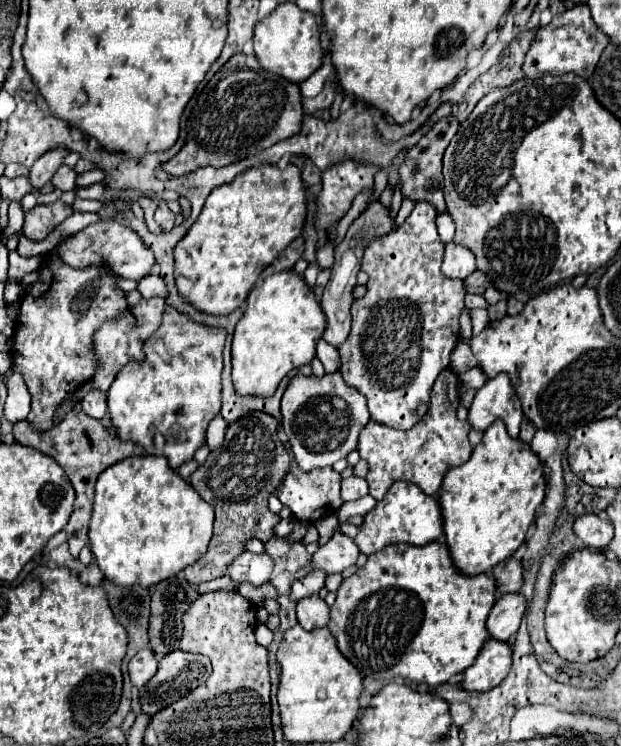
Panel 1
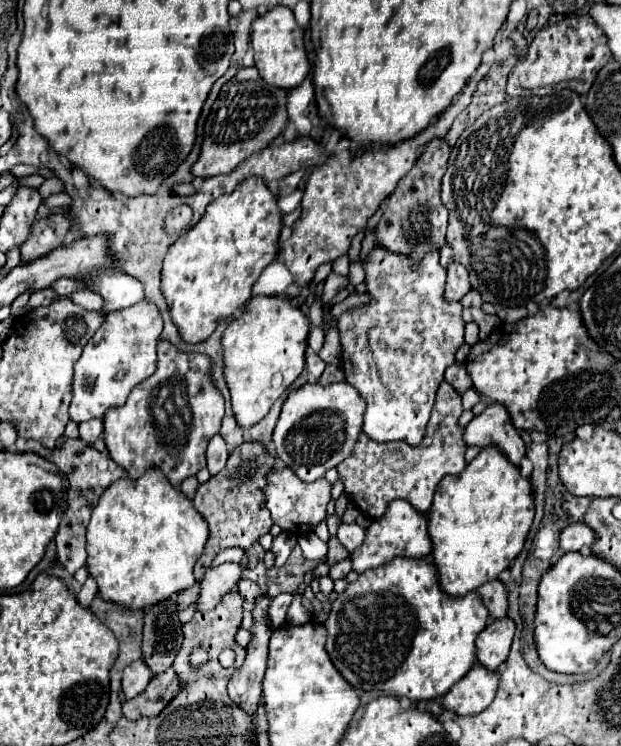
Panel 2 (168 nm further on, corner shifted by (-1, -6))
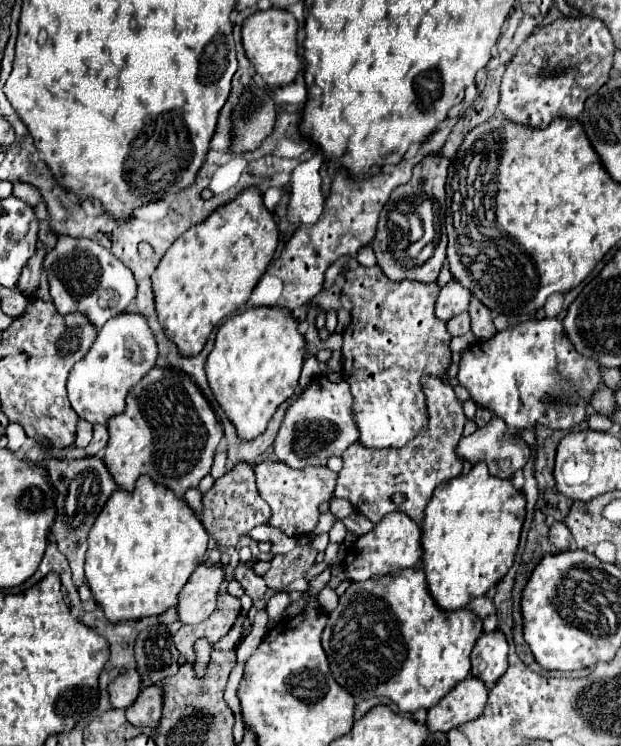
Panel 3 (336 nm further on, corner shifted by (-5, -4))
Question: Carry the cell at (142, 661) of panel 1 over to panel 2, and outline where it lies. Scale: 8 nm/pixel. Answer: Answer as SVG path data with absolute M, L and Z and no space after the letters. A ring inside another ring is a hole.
M143 659L133 661L123 671L121 687L123 687L125 699L133 699L135 695L139 695L149 685L149 681L151 681L151 671L145 667L145 661Z

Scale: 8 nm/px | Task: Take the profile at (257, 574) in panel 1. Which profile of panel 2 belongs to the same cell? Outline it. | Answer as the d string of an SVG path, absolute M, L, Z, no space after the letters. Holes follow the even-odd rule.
M223 563L205 571L203 579L199 581L201 593L197 599L197 611L211 611L221 601L225 593L229 593L237 581L241 579L241 565L239 563Z

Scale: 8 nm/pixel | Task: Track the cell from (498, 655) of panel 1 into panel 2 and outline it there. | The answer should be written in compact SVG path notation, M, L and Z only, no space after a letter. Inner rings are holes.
M477 663L441 699L441 707L455 715L477 715L489 707L497 693L497 673L481 671Z

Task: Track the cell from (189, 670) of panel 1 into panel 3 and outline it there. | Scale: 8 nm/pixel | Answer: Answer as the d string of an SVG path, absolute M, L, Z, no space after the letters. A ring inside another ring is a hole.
M149 685L141 689L137 701L125 709L125 717L135 727L149 727L157 729L161 719L161 705L163 705L163 689L161 685Z

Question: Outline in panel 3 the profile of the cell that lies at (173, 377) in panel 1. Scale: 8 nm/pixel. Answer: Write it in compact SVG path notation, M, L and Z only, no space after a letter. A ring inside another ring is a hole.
M151 369L139 385L129 391L127 407L107 421L109 443L105 449L105 465L113 473L117 485L133 491L141 475L149 475L175 491L177 497L189 487L197 487L213 465L215 449L223 437L215 413L203 393L187 373L179 369Z

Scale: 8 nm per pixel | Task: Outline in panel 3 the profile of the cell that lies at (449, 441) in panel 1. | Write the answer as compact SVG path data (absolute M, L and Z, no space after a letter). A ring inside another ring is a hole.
M423 377L423 391L427 397L429 427L419 433L409 445L401 449L369 449L361 443L353 443L343 455L343 469L339 471L335 497L345 497L353 507L369 517L373 523L379 523L391 511L407 513L415 523L423 521L427 503L431 501L433 489L457 477L463 469L463 459L457 457L457 443L463 433L463 407L453 393L453 387L435 377ZM403 493L405 501L401 505L393 503L393 495Z

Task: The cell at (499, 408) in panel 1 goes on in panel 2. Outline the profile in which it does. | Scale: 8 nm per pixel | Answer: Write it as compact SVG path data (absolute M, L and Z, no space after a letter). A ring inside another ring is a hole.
M493 403L481 415L473 417L473 421L465 427L463 439L469 447L489 447L495 445L513 465L525 457L525 443L519 437L517 429L509 423L509 413Z

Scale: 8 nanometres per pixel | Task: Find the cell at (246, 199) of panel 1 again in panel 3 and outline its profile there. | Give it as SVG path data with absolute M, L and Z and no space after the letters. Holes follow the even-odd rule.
M245 189L167 249L151 279L159 323L165 325L167 337L179 347L181 355L197 355L211 331L249 301L253 287L273 259L277 243L277 223L263 205L261 191Z

